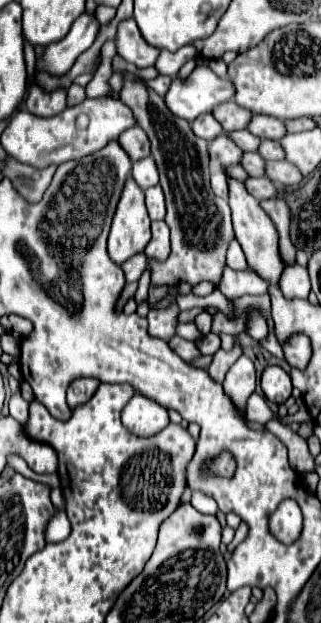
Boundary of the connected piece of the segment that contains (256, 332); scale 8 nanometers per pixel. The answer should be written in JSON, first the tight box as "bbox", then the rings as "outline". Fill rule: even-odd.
{"bbox":[246,308,268,341],"outline":[[[252,308],[246,332],[257,341],[265,338],[268,334],[268,326],[265,319],[255,308]]]}

